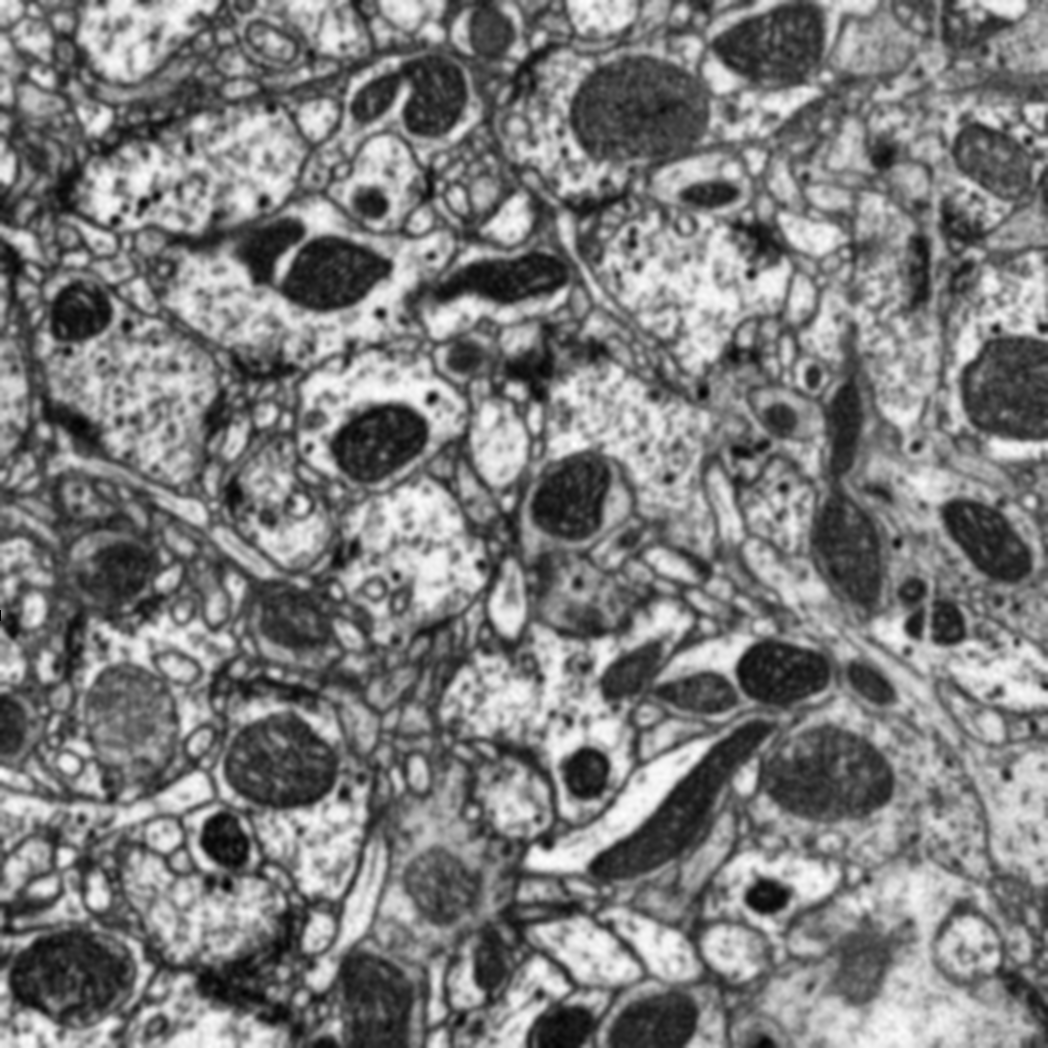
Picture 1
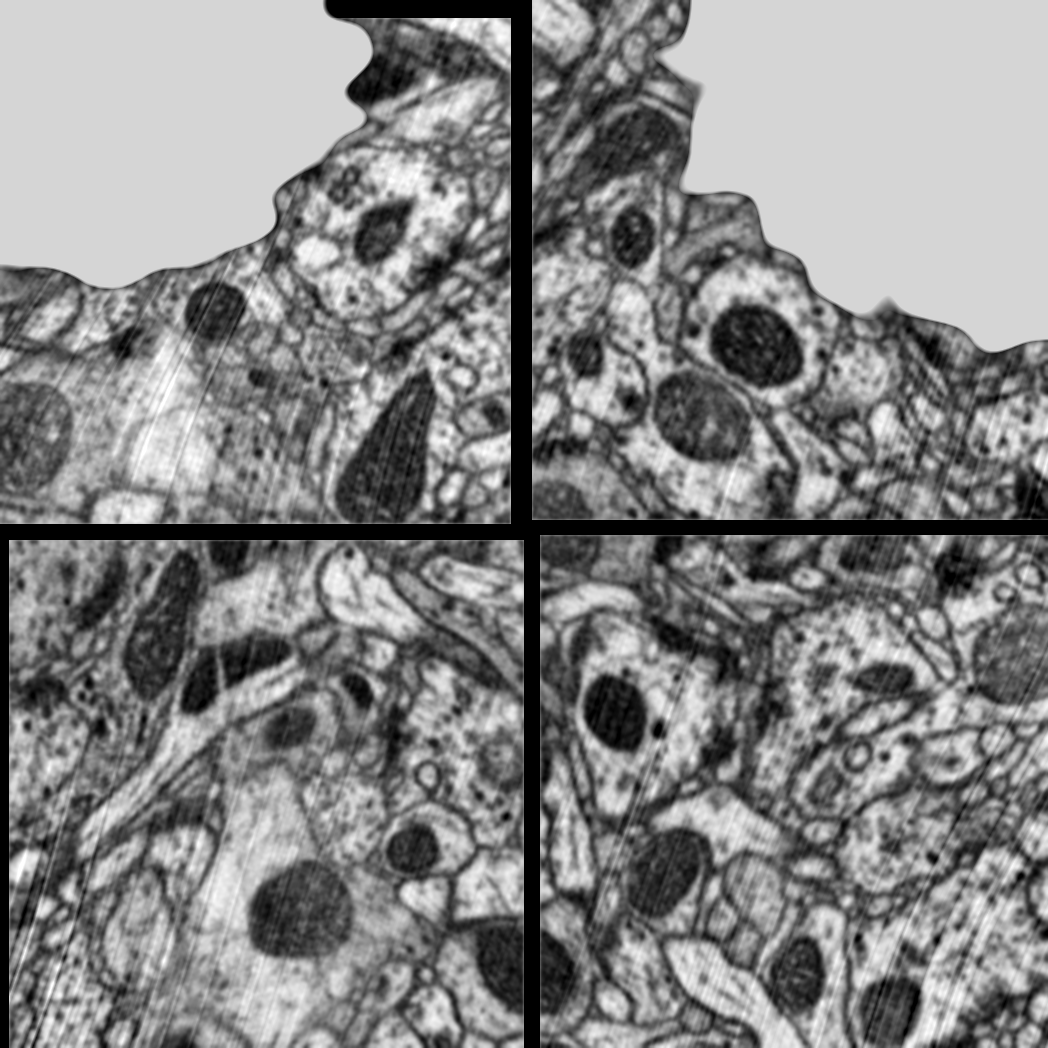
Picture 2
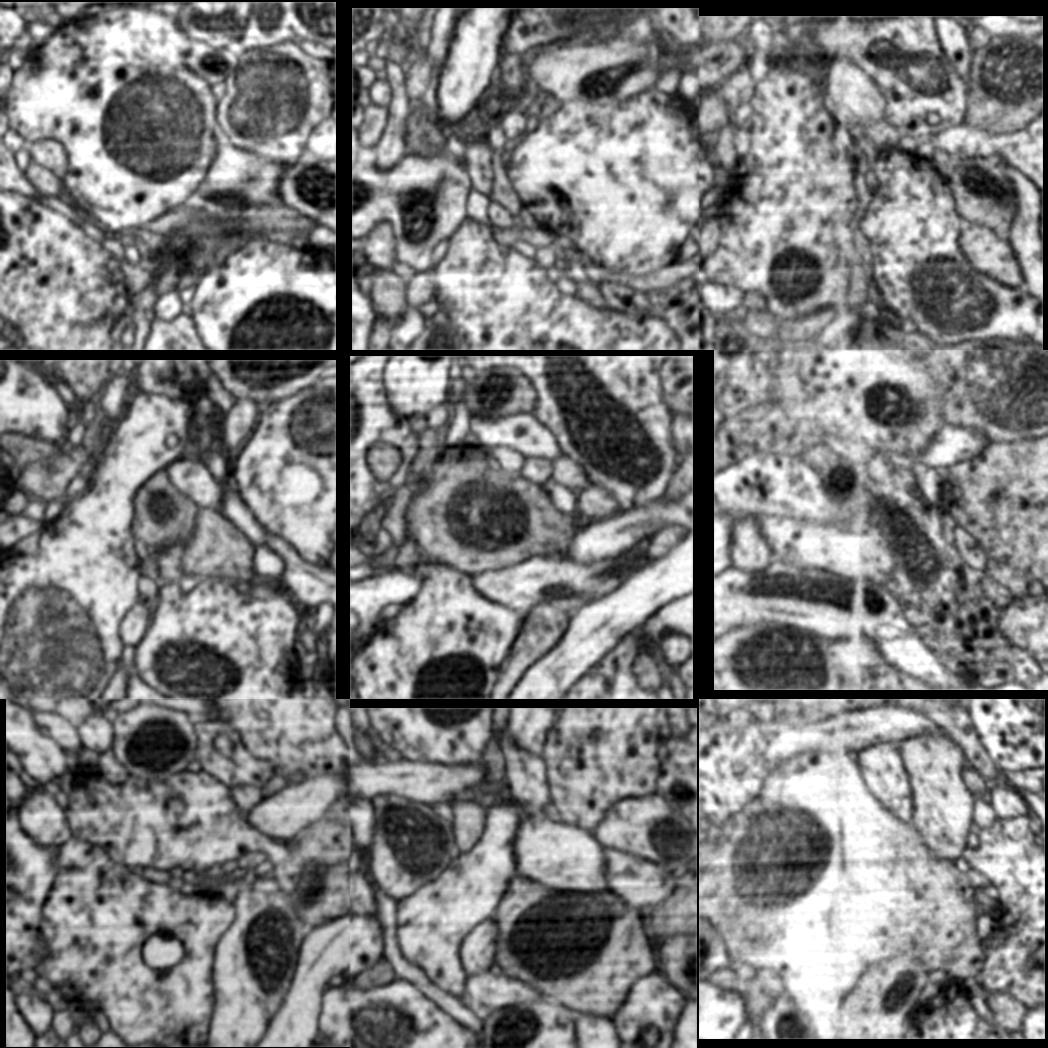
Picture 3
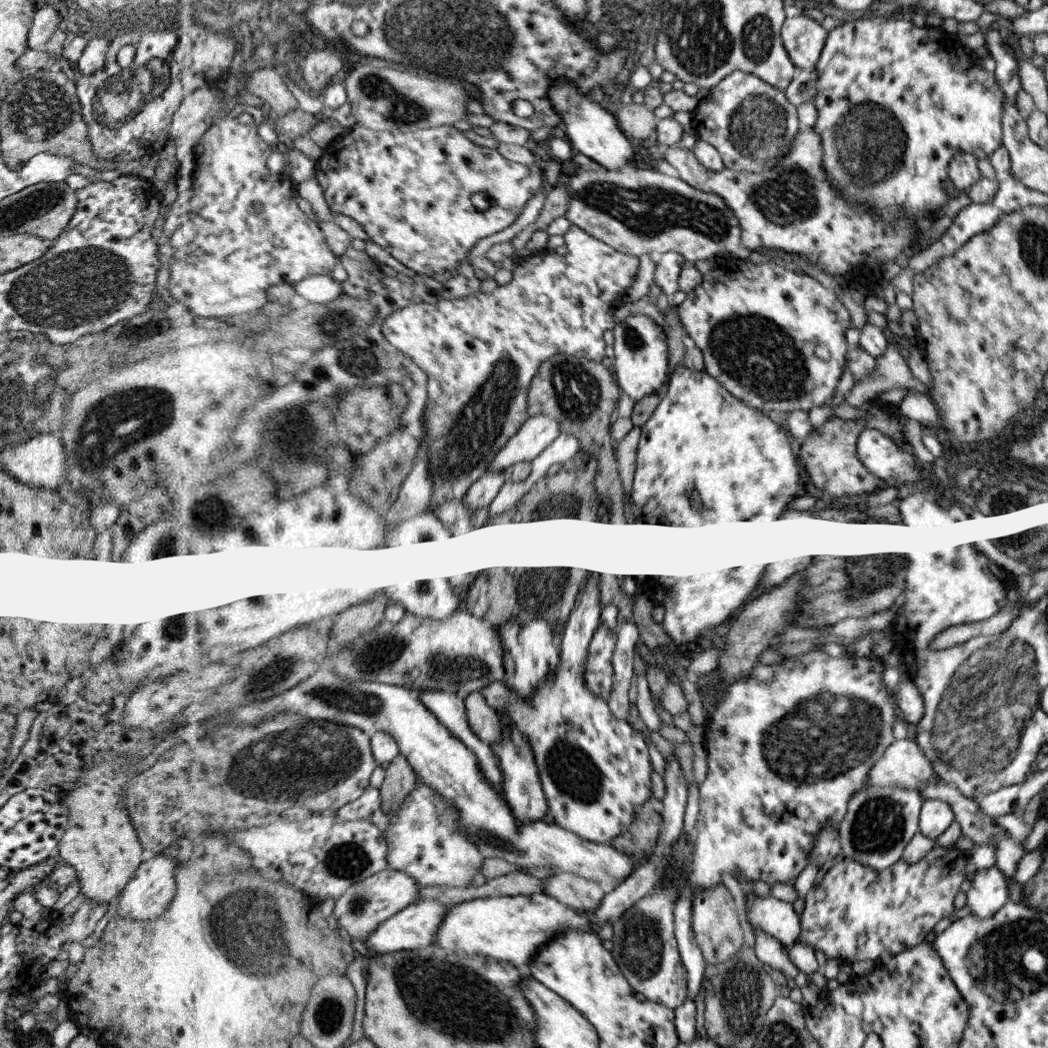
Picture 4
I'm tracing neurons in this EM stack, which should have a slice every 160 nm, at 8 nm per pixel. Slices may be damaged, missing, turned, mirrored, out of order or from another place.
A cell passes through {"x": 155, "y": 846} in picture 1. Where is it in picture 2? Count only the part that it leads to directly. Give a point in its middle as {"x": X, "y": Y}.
{"x": 997, "y": 739}

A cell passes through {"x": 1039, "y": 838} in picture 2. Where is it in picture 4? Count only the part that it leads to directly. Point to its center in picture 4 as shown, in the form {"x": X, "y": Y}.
{"x": 987, "y": 895}

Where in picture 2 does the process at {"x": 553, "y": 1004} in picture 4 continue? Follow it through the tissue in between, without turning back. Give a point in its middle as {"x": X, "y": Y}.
{"x": 614, "y": 1003}

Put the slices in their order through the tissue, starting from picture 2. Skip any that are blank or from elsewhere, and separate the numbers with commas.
2, 3, 4, 1

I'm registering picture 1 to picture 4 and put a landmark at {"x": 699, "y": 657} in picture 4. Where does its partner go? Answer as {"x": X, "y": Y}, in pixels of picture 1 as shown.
{"x": 383, "y": 688}

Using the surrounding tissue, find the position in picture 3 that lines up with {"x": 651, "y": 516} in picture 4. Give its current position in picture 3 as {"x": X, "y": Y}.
{"x": 366, "y": 508}

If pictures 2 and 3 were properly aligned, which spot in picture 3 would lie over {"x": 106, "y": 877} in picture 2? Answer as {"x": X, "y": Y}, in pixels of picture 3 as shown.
{"x": 971, "y": 754}

